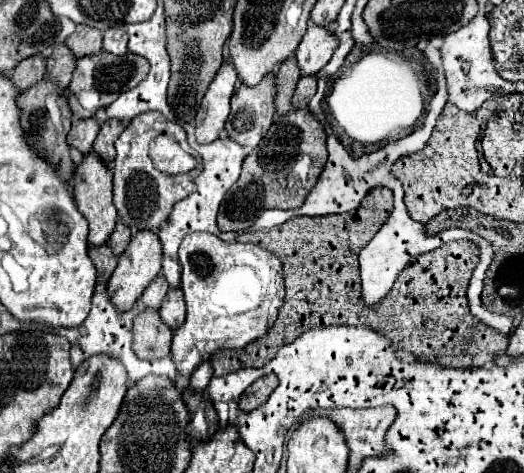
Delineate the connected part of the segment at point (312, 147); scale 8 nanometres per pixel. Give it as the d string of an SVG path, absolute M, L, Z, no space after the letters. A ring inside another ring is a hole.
M290 110L288 114L282 114L280 118L274 120L272 128L266 132L262 142L244 158L240 178L230 186L226 198L220 204L218 228L222 232L250 230L256 218L268 208L288 210L302 206L308 192L314 188L326 164L326 158L328 158L326 130L322 122L316 120L316 116L310 110ZM302 154L312 156L312 168L308 172L306 184L302 184L300 178L292 174L292 166Z

